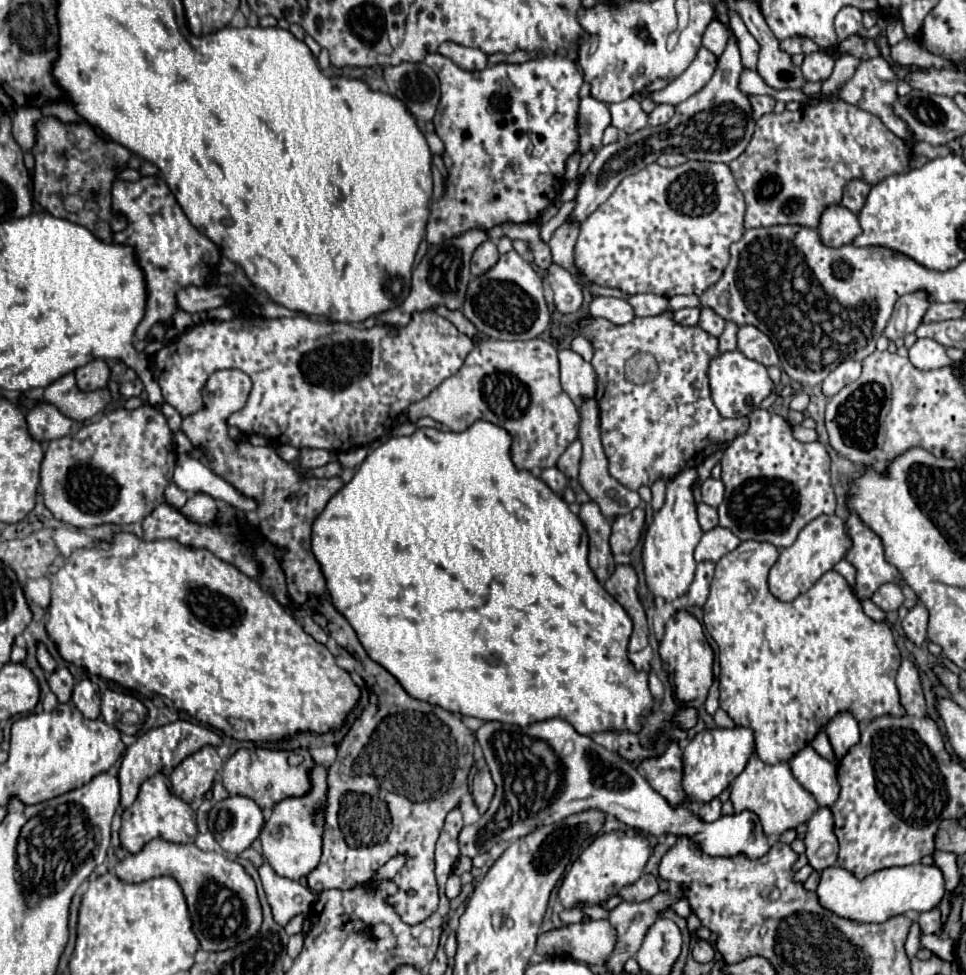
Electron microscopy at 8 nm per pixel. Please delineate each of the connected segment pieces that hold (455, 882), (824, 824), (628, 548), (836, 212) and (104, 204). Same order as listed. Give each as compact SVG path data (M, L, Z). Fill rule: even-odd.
M451 875L451 877L449 877L449 881L447 881L445 895L447 895L447 899L451 901L451 899L459 897L459 893L461 893L461 881L459 881L459 877L457 877L457 875Z
M819 807L807 825L809 825L807 837L805 837L807 859L809 859L809 865L817 873L821 873L823 869L837 863L837 851L839 851L831 809Z
M641 507L633 509L627 515L619 515L613 519L611 525L611 551L617 553L631 553L633 547L639 543L641 529L645 523L645 511Z
M829 205L821 215L817 231L823 245L839 247L851 243L861 233L861 225L857 221L857 215L847 207Z
M43 117L37 123L37 143L33 147L35 155L35 175L33 175L33 199L37 191L37 203L55 217L63 217L85 225L105 243L111 243L113 231L109 227L111 219L111 183L115 181L113 167L125 167L131 157L129 149L119 143L107 143L95 137L89 123L65 125L53 117ZM79 197L83 207L69 211L65 199Z

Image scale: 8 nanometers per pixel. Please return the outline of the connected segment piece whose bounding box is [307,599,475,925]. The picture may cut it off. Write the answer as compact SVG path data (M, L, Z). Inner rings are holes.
M311 599L307 605L327 619L329 635L355 657L355 673L367 679L369 689L369 705L337 745L337 759L329 769L329 805L323 833L323 857L319 865L307 875L309 889L315 893L327 889L351 891L355 887L375 889L379 887L375 877L377 871L391 857L405 855L407 859L401 867L401 875L393 877L393 883L399 887L399 891L387 897L387 903L407 925L419 925L431 913L435 913L439 905L433 873L433 851L447 813L457 809L461 805L461 797L469 791L467 775L473 765L475 733L467 729L451 711L409 697L387 669L369 659L357 639L355 629L331 605L331 601ZM365 747L369 747L369 753L375 751L375 747L385 747L385 773L377 771L375 777L385 797L389 809L387 813L369 813L367 799L361 799L361 803L359 799L345 799L347 791L361 793L363 789L363 781L357 781L353 775L353 763ZM417 751L419 759L413 759ZM379 815L383 815L383 819Z

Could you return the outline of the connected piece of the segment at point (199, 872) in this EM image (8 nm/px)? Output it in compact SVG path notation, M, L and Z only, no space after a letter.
M153 839L139 853L123 857L115 867L115 875L125 883L141 883L161 875L177 879L189 905L195 935L205 951L223 951L239 941L247 941L247 937L255 937L263 921L255 881L245 869L223 853L201 851L195 843L181 845Z

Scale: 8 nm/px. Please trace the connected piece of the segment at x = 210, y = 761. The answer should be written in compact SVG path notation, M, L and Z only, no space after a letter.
M205 745L191 757L183 759L175 771L171 773L171 787L173 793L183 799L185 803L191 803L193 799L203 797L217 775L217 771L223 767L223 759L217 755L215 747Z

